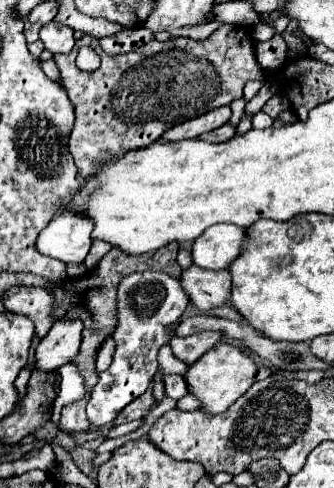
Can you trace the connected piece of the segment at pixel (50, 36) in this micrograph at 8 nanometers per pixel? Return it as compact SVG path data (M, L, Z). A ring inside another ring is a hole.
M52 20L40 28L40 40L44 42L44 48L52 54L66 54L74 48L74 30Z

